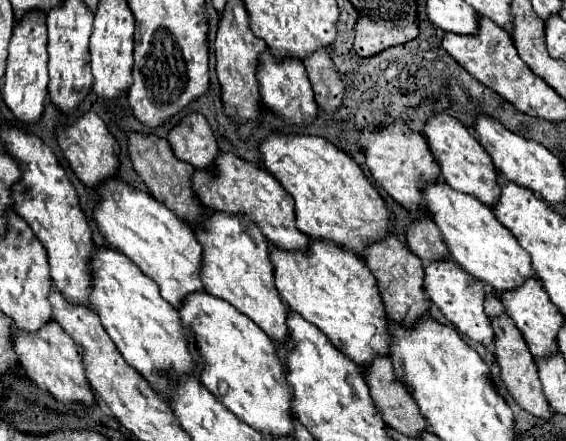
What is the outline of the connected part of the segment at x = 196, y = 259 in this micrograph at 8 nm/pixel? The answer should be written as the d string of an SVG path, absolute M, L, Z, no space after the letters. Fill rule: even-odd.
M112 179L100 185L92 211L108 243L112 243L120 253L134 261L146 277L154 279L160 287L160 295L170 305L180 309L186 295L204 289L198 277L202 269L202 245L196 243L192 227L176 217L160 201L150 197L148 193L132 189L120 179Z

